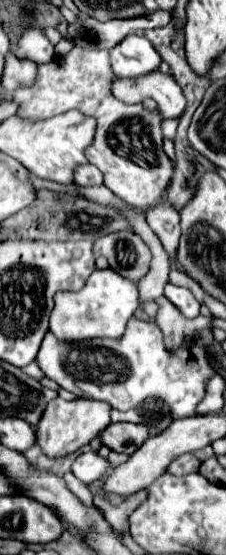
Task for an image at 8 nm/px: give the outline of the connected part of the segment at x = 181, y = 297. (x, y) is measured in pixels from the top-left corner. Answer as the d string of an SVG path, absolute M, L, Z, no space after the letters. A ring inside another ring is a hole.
M167 284L165 286L165 298L169 298L169 302L175 304L185 318L197 318L199 316L201 304L195 300L191 290L175 286L175 284Z

